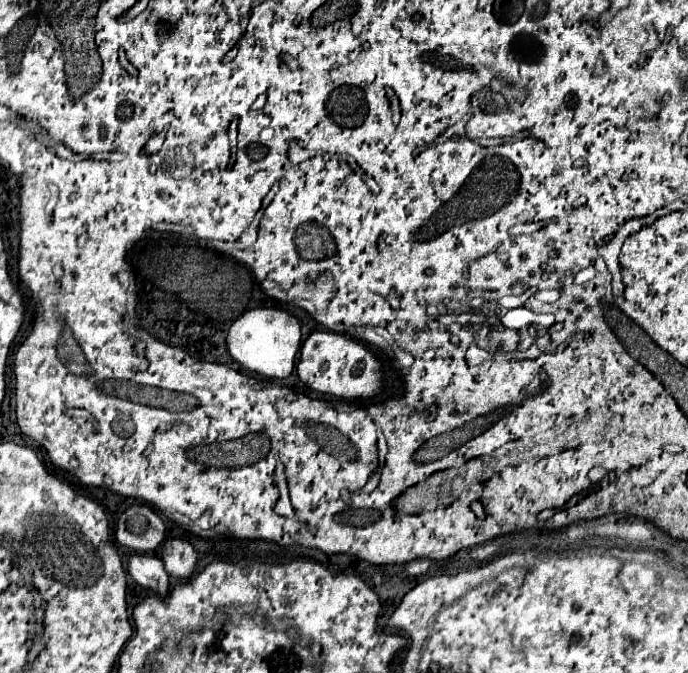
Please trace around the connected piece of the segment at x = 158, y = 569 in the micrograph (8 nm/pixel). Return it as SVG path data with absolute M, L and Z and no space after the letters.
M133 553L127 563L127 571L135 583L157 595L167 595L169 575L165 573L163 561L155 553Z

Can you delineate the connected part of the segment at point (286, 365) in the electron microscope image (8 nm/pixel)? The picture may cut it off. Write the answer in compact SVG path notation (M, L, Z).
M251 309L241 319L237 319L227 337L227 347L231 357L249 371L255 371L263 377L285 379L295 369L295 355L301 347L301 327L299 321L281 309Z

